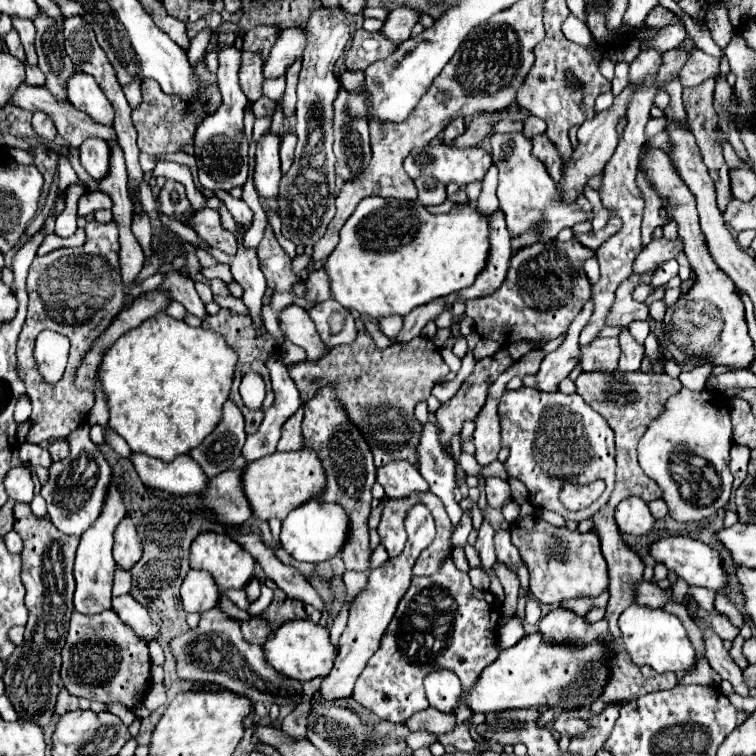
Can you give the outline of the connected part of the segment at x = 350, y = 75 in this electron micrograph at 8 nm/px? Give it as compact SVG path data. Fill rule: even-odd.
M354 70L354 72L344 72L342 74L342 86L348 90L348 92L358 92L358 94L364 94L366 88L364 88L364 72L362 70Z

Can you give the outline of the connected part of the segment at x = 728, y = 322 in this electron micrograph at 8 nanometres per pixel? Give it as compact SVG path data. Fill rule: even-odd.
M644 144L640 154L640 172L646 174L652 188L658 192L660 198L666 198L666 208L672 214L672 220L678 224L678 238L684 244L684 254L692 266L692 272L696 274L694 284L686 294L678 298L676 304L666 308L666 316L672 316L672 320L664 320L664 332L674 330L672 344L682 350L688 358L700 358L702 364L714 364L714 366L728 366L732 370L748 368L754 360L754 348L752 338L748 336L748 326L744 318L744 304L740 300L740 294L728 276L720 272L718 264L708 252L706 236L698 222L696 212L696 200L688 186L678 176L676 168L672 166L668 154L660 148L652 148Z

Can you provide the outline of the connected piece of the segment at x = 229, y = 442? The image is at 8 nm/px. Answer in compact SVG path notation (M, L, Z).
M228 400L224 404L224 420L204 438L200 448L194 448L190 456L200 464L208 478L214 478L232 468L244 446L244 418L242 412Z

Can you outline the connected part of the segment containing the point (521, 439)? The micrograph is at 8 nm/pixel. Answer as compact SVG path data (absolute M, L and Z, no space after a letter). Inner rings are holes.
M522 386L520 390L506 390L500 406L502 444L508 444L510 456L504 462L506 470L522 480L530 492L530 502L542 510L554 510L566 520L584 520L598 512L614 490L614 432L604 418L594 412L578 394L546 394L534 392L534 388ZM594 480L606 482L606 492L592 506L580 512L570 512L560 502L560 490L566 482L590 484Z

